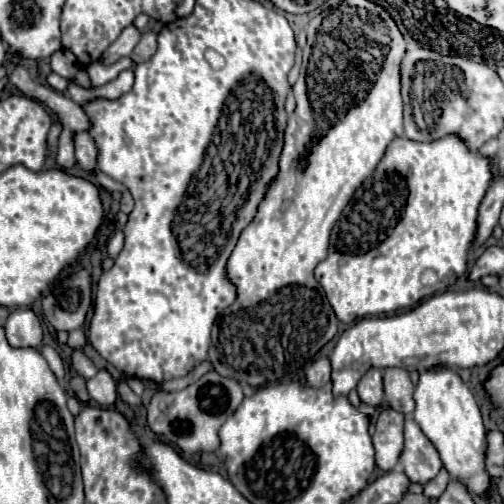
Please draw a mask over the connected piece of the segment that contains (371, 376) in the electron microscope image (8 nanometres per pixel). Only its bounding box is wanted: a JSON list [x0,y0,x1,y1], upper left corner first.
[357,368,383,406]

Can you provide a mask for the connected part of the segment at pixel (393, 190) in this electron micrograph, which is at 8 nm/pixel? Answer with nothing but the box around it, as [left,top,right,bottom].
[315,136,489,324]

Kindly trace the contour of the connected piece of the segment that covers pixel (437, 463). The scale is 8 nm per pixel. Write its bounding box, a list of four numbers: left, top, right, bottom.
[399,418,443,484]

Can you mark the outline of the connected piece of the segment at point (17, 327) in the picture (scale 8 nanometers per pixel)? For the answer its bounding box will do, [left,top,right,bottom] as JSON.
[5,308,43,348]

